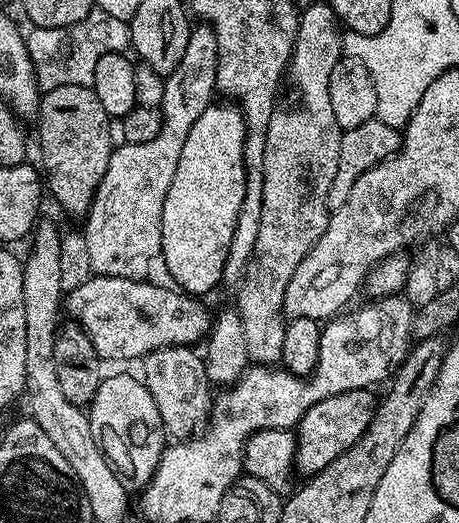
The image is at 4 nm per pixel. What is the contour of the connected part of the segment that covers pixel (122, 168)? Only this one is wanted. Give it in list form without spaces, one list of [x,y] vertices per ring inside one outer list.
[[[206,22],[196,23],[185,45],[185,55],[163,82],[161,132],[150,142],[120,143],[112,151],[109,166],[97,186],[91,210],[85,217],[87,225],[83,228],[83,244],[87,247],[92,273],[130,280],[150,277],[151,267],[157,264],[163,251],[161,214],[165,194],[169,194],[169,182],[173,182],[173,174],[177,174],[177,161],[185,147],[185,138],[189,138],[189,130],[193,130],[193,122],[197,122],[216,99],[216,76],[215,31]]]

